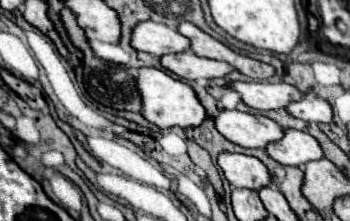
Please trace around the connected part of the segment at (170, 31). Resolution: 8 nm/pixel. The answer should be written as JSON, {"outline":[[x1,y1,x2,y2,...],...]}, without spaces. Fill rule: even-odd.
{"outline":[[138,22,132,30,130,46,140,52,148,52,154,56,170,54,170,52,184,52,190,48,190,40,182,36,176,28,158,22]]}

